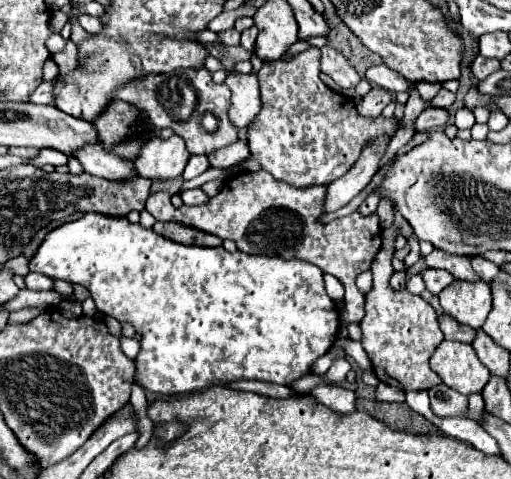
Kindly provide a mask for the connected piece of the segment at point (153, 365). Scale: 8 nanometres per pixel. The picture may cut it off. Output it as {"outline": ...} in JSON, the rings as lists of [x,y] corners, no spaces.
{"outline":[[[86,213],[84,217],[64,223],[56,229],[52,229],[44,241],[40,243],[40,247],[36,249],[36,255],[30,259],[28,263],[32,273],[42,273],[50,279],[64,279],[68,283],[78,283],[84,285],[98,311],[102,311],[104,315],[116,317],[118,321],[128,321],[134,325],[136,333],[142,335],[140,341],[140,353],[134,359],[136,361],[136,383],[152,393],[162,393],[162,395],[184,395],[184,393],[192,393],[192,391],[200,391],[212,385],[226,385],[226,383],[234,383],[240,379],[256,379],[256,381],[268,381],[268,383],[278,383],[278,385],[290,385],[294,381],[298,381],[304,375],[312,373],[312,365],[318,357],[326,355],[326,351],[334,345],[334,341],[338,339],[338,331],[340,331],[340,313],[338,307],[334,305],[334,301],[328,297],[326,287],[324,287],[324,273],[322,269],[310,265],[310,263],[302,263],[296,259],[278,259],[278,257],[266,257],[266,255],[248,255],[242,251],[234,251],[228,253],[224,247],[196,247],[196,245],[182,245],[182,243],[174,243],[168,237],[158,235],[152,229],[142,227],[140,223],[130,223],[128,217],[112,217],[112,215],[100,215],[100,213]]]}

